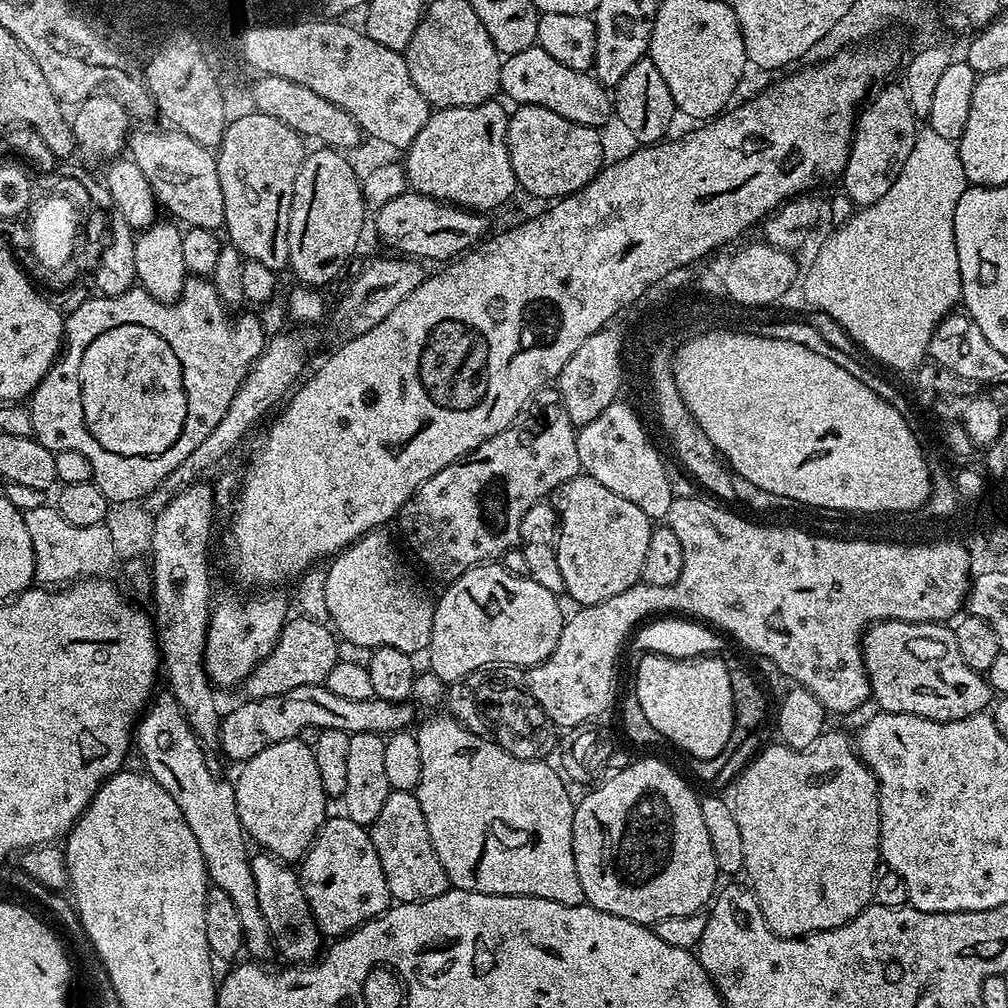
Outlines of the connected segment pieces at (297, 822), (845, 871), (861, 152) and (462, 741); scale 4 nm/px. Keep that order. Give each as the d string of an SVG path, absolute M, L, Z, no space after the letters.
M299 738L274 742L274 746L266 746L262 754L243 761L241 768L244 769L234 780L234 787L238 818L245 833L253 841L256 839L269 856L285 862L303 860L326 819L324 807L330 804L322 790L322 778L318 778L312 748Z
M826 730L809 748L787 748L785 744L773 742L765 752L760 752L748 764L748 769L736 780L736 793L730 796L732 813L738 821L738 830L742 834L742 854L744 855L743 875L748 876L747 883L756 896L762 910L766 926L776 936L807 936L809 932L834 930L850 922L873 903L872 884L876 881L876 870L881 867L880 855L880 787L868 765L856 755L851 739L840 732Z
M899 83L882 89L874 96L859 113L856 130L852 133L852 149L842 173L843 195L856 208L878 202L878 198L885 196L886 190L894 186L894 178L902 174L902 166L906 166L906 158L910 158L910 150L914 150L914 138L918 131L918 118L914 110L910 110L910 102Z
M447 714L432 716L420 729L415 729L414 735L418 742L418 750L422 753L422 778L416 787L416 797L422 806L422 818L426 818L426 830L430 834L430 842L434 846L434 854L446 870L451 887L470 890L478 894L491 896L533 896L546 898L550 902L562 902L566 906L585 903L582 894L582 882L578 882L578 874L574 866L574 846L572 845L572 814L574 811L574 796L568 793L569 785L565 777L555 767L552 768L544 760L523 760L514 758L495 739L485 738L477 732L464 728Z

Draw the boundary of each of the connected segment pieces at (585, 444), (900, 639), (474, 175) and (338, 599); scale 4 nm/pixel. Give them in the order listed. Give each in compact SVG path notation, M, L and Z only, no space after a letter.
M617 402L606 406L594 422L583 425L576 433L576 445L578 446L578 458L581 469L587 475L593 476L606 490L614 490L618 498L626 498L626 502L634 502L642 514L646 514L653 522L660 522L667 517L670 510L670 502L674 499L670 490L670 482L666 482L666 470L664 469L665 457L660 457L660 452L648 441L648 436L644 433L644 428L640 425L640 420L636 417L636 412L628 404Z
M881 620L865 631L860 649L864 655L868 685L872 688L871 699L874 704L876 700L875 707L881 712L914 714L927 720L950 722L981 715L987 709L984 707L993 703L994 692L987 679L966 666L966 662L962 662L962 654L958 654L958 642L953 629L947 623Z
M497 102L477 108L437 108L406 149L406 180L411 191L481 214L504 204L518 192L508 153L509 113Z
M373 530L358 537L349 548L337 552L327 565L327 619L340 640L371 649L390 646L409 654L423 653L434 630L433 601L420 593L419 586L404 569L391 538L382 533Z

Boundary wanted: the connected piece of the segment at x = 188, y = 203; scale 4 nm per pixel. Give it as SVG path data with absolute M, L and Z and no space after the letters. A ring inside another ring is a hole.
M175 130L168 132L136 132L130 136L130 158L146 174L152 193L188 228L223 229L224 203L218 182L218 166L211 148L204 148L194 138ZM132 148L132 152L131 152ZM184 223L184 224L183 224Z

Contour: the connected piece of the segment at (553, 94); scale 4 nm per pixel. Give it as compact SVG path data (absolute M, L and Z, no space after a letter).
M538 46L522 50L501 63L500 92L508 95L513 105L542 106L546 110L554 110L554 114L562 114L562 118L570 118L570 122L597 130L603 129L608 116L610 120L614 112L614 100L609 89L599 84L595 75L562 66L562 62L550 58L550 54Z

